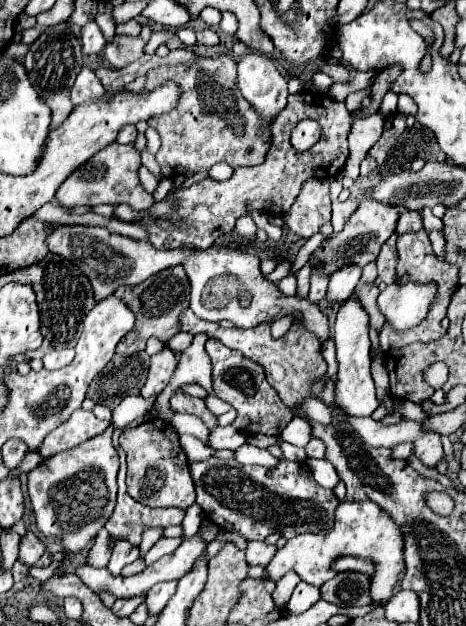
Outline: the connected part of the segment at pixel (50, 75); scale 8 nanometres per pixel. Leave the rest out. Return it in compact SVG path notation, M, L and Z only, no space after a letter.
M58 23L54 27L44 29L40 39L36 43L32 43L32 47L24 59L24 67L28 69L28 77L32 81L32 87L40 93L40 97L44 97L46 105L52 111L50 129L56 129L56 125L62 125L74 109L74 105L70 101L70 89L72 89L76 75L82 69L82 47L80 47L78 37L72 35L70 25Z

